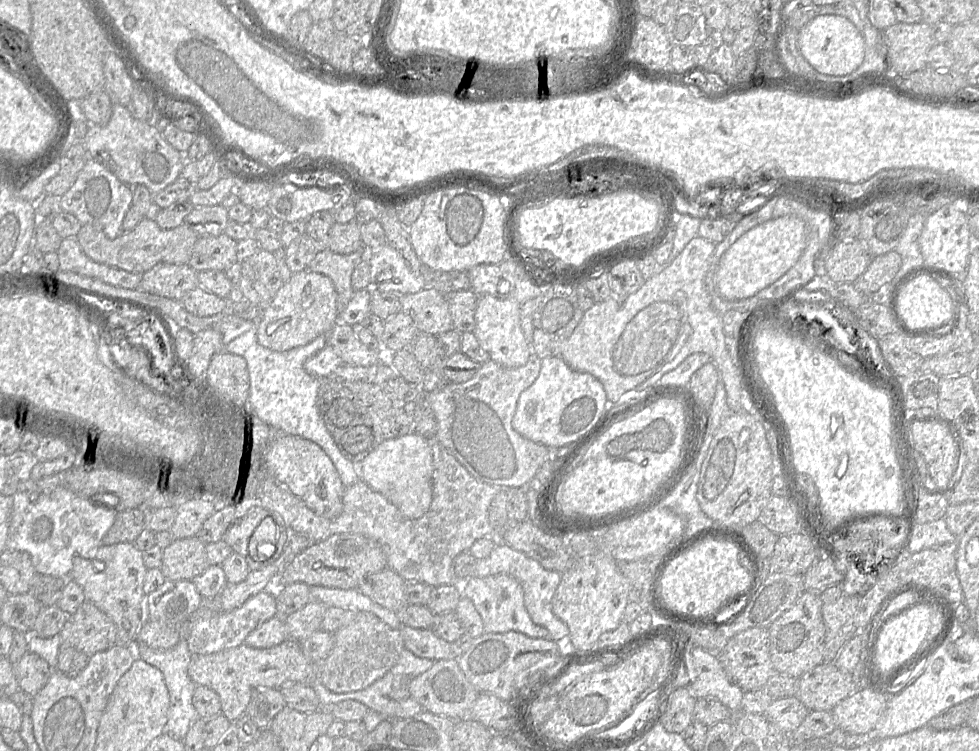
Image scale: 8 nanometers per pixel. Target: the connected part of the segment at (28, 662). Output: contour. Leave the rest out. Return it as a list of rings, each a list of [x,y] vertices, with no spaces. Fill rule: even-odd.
[[[29,651],[14,665],[19,688],[32,697],[45,686],[52,670],[44,658]]]

